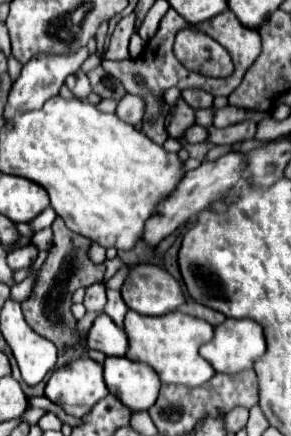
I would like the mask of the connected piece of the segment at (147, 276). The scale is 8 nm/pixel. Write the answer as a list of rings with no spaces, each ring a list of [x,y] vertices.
[[[131,266],[121,286],[121,298],[129,310],[145,316],[163,316],[177,310],[185,298],[177,280],[159,266]]]

